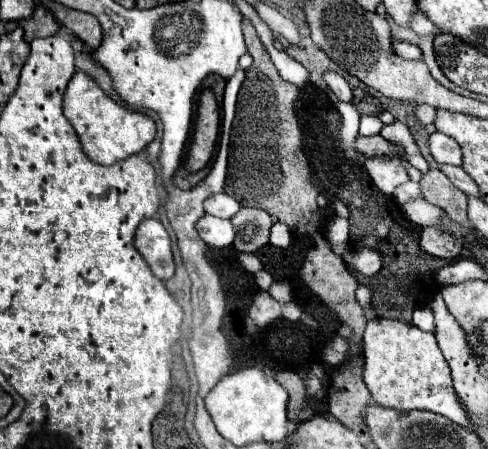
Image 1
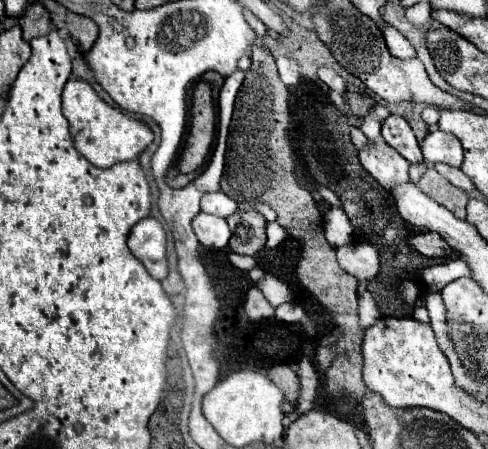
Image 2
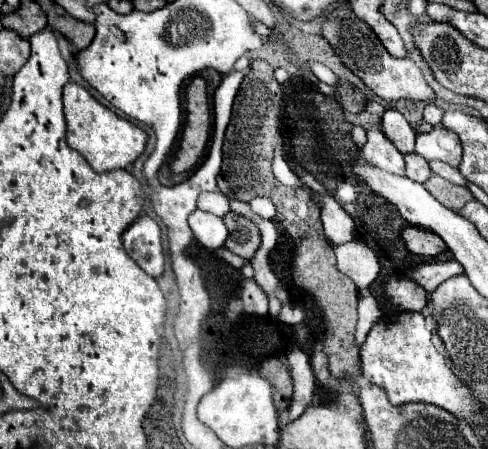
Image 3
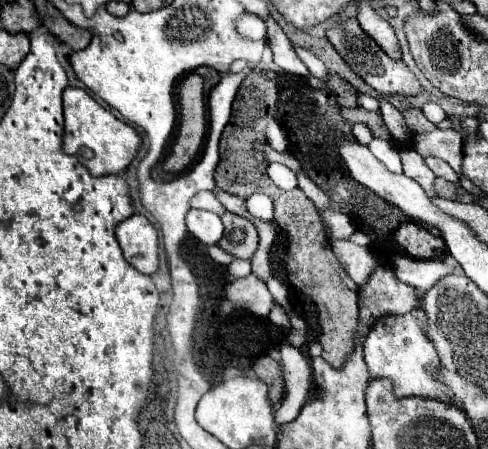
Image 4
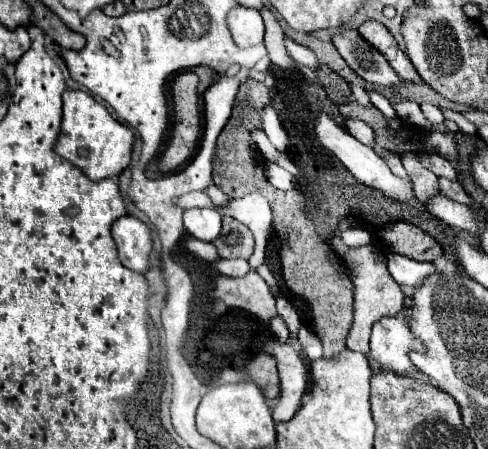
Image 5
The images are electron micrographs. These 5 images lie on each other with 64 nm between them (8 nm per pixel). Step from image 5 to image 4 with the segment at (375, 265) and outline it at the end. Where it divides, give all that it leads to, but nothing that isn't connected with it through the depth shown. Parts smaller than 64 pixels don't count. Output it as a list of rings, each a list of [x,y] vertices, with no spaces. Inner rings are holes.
[[[376,268],[370,280],[360,286],[360,324],[358,332],[368,332],[366,324],[384,314],[406,314],[420,308],[422,296],[410,284],[396,278],[390,268]]]

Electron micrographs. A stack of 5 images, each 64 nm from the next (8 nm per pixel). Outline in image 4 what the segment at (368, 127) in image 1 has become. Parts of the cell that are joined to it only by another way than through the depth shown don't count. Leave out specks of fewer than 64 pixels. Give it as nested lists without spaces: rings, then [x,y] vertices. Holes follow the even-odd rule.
[[[372,138],[368,144],[368,150],[394,174],[402,174],[402,160],[400,160],[400,150],[394,144],[388,144],[380,138]]]

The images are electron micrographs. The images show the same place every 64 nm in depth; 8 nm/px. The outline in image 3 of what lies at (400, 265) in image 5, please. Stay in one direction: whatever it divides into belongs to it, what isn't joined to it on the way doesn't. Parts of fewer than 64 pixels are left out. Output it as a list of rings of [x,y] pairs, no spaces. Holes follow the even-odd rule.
[[[450,260],[448,264],[434,264],[434,262],[432,264],[420,264],[414,270],[406,272],[406,276],[410,276],[420,286],[424,286],[428,290],[428,294],[434,292],[448,278],[454,278],[460,274],[464,274],[464,268],[456,260]]]

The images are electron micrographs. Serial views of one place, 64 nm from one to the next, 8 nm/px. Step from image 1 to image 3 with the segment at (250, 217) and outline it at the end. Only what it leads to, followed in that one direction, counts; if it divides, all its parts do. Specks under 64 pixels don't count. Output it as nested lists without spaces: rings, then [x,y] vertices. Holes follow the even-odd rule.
[[[228,212],[224,216],[224,222],[228,226],[228,240],[226,240],[226,248],[246,260],[250,260],[256,250],[260,248],[260,230],[258,226],[250,220],[250,218],[244,218],[244,216],[238,216],[236,212]]]

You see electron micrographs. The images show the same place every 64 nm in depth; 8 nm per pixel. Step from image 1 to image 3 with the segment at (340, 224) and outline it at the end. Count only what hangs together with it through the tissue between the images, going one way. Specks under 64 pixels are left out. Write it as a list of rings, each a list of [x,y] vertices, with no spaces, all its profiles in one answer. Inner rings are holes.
[[[312,194],[312,198],[320,206],[322,224],[324,224],[324,232],[326,232],[328,242],[334,244],[334,246],[338,246],[338,244],[354,240],[354,222],[344,212],[344,208],[332,196]]]

